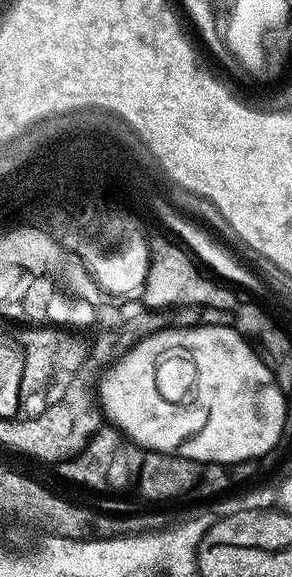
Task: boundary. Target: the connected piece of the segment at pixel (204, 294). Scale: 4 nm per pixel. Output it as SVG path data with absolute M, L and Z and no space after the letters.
M162 235L151 236L148 240L149 269L140 293L140 300L143 304L149 309L162 309L174 305L195 305L198 308L210 306L235 312L240 304L240 297L237 297L231 290L233 288L216 282L213 278L210 280L204 277L199 273L199 266L191 254L169 236Z

